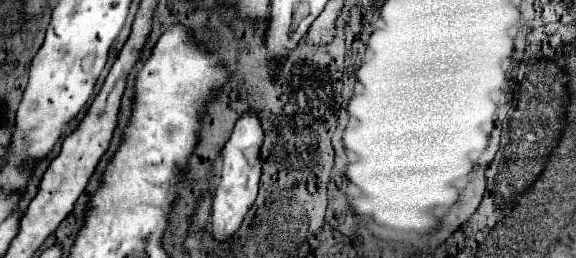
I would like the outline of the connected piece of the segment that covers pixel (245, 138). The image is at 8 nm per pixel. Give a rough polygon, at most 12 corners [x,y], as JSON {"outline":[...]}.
{"outline":[[240,117],[222,149],[212,235],[226,241],[258,195],[262,129]]}

